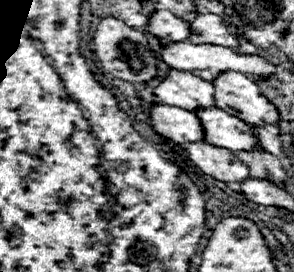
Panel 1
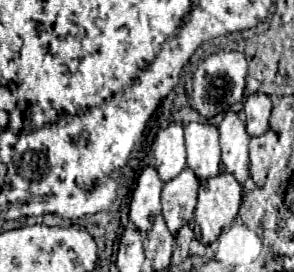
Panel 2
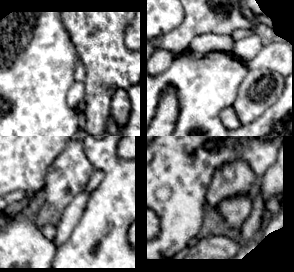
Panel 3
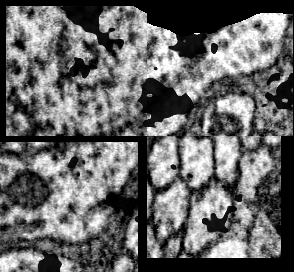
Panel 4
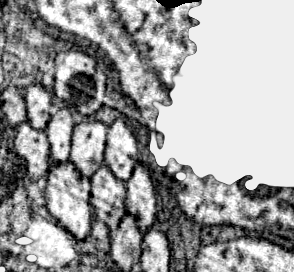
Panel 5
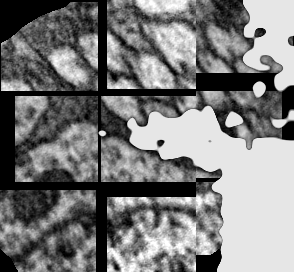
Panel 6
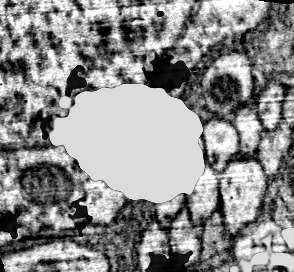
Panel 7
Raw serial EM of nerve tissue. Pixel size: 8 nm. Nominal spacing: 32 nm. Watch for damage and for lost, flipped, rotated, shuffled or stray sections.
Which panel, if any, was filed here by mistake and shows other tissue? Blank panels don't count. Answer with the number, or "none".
3

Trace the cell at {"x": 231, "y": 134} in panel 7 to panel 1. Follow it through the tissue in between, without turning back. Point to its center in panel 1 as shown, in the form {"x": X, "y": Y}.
{"x": 178, "y": 88}

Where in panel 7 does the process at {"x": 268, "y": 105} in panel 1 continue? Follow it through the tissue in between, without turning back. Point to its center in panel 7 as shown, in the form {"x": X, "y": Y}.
{"x": 243, "y": 184}

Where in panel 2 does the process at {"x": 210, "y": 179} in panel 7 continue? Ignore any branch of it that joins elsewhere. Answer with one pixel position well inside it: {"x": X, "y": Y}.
{"x": 180, "y": 194}

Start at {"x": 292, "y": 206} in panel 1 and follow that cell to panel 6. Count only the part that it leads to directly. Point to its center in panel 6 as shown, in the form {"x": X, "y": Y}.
{"x": 73, "y": 69}

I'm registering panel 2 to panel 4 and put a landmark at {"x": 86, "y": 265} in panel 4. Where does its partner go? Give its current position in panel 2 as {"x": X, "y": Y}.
{"x": 94, "y": 237}

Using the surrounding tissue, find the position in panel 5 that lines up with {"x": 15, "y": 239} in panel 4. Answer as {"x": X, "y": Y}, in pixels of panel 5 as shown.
{"x": 265, "y": 232}

